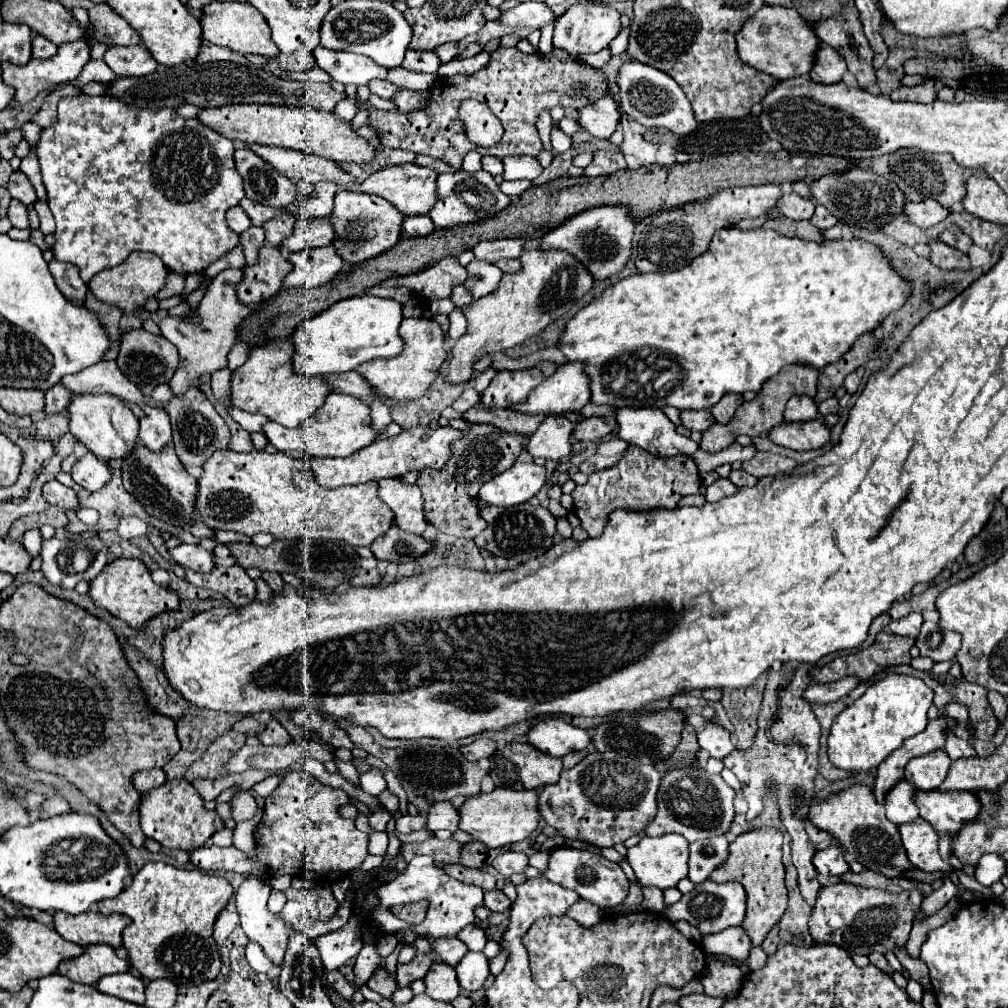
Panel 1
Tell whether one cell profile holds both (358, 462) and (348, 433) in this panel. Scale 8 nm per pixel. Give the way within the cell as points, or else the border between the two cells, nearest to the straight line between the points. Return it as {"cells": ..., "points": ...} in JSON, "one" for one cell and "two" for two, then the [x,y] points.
{"cells":"two","points":[[308,458],[350,457],[353,453],[368,447],[381,435]]}

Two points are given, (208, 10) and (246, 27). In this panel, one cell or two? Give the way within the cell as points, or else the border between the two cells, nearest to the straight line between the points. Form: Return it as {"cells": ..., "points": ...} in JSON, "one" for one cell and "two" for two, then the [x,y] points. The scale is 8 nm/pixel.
{"cells":"one","points":[[225,21]]}

